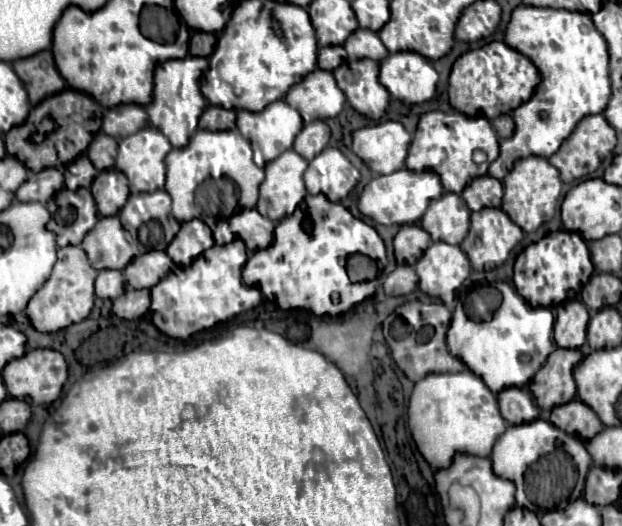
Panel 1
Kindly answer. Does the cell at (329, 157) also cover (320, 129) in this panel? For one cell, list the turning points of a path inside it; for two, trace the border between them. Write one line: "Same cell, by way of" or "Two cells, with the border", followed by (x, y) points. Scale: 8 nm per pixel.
Two cells, with the border (309, 163), (318, 154), (320, 154), (320, 152), (324, 150), (324, 148), (327, 148), (327, 145), (329, 145)

